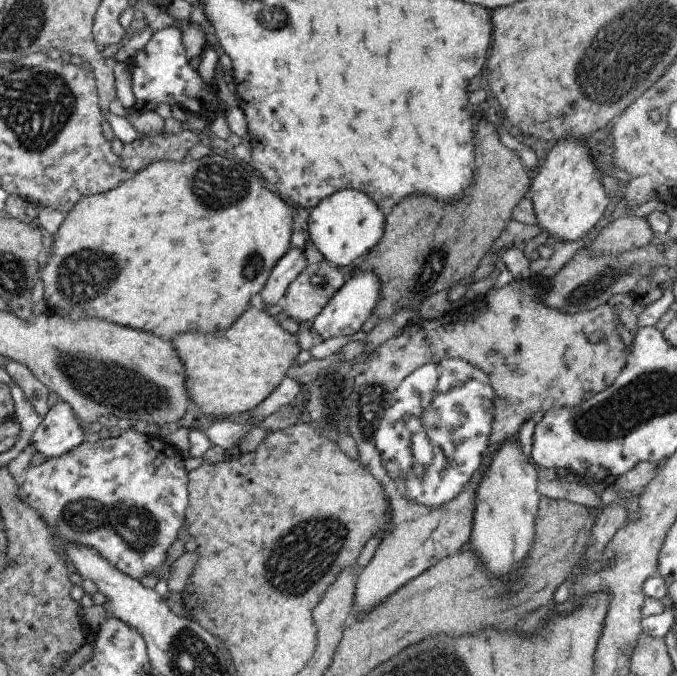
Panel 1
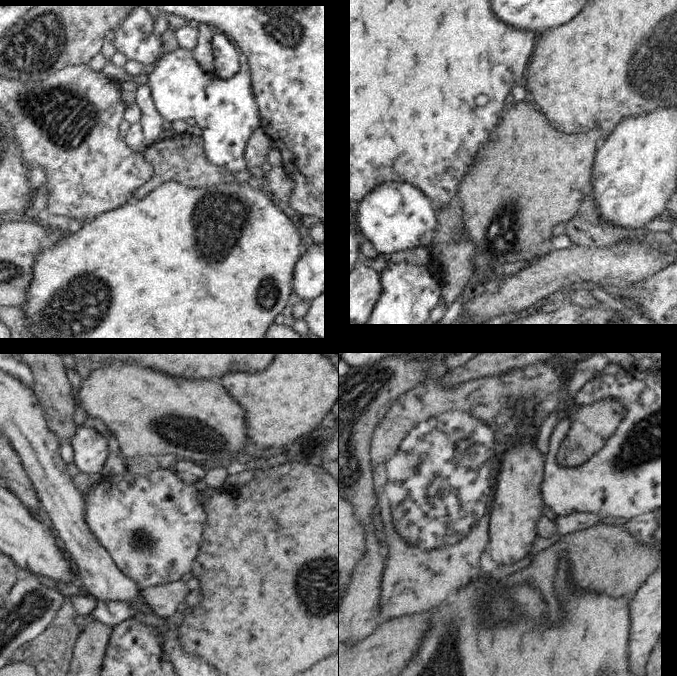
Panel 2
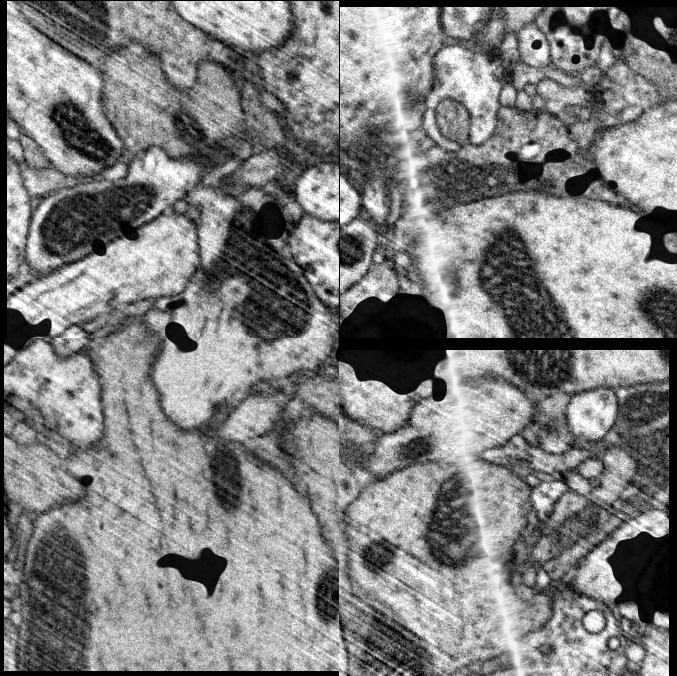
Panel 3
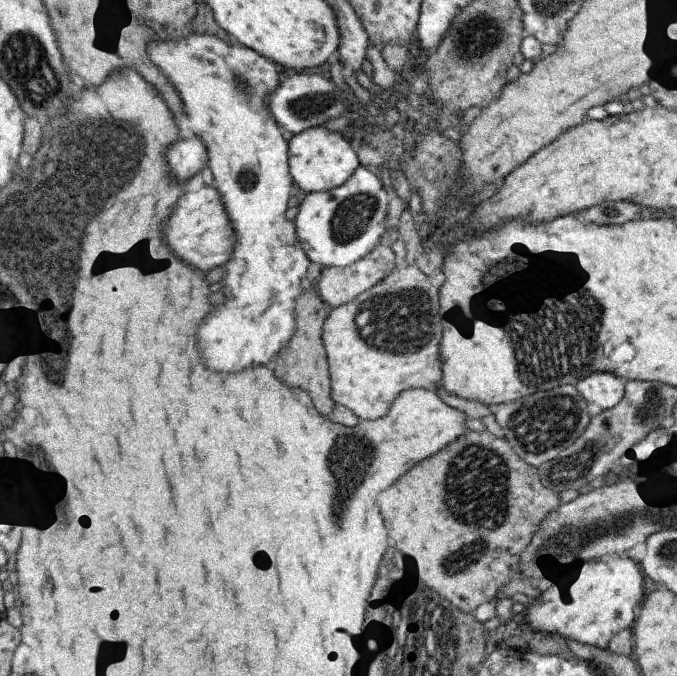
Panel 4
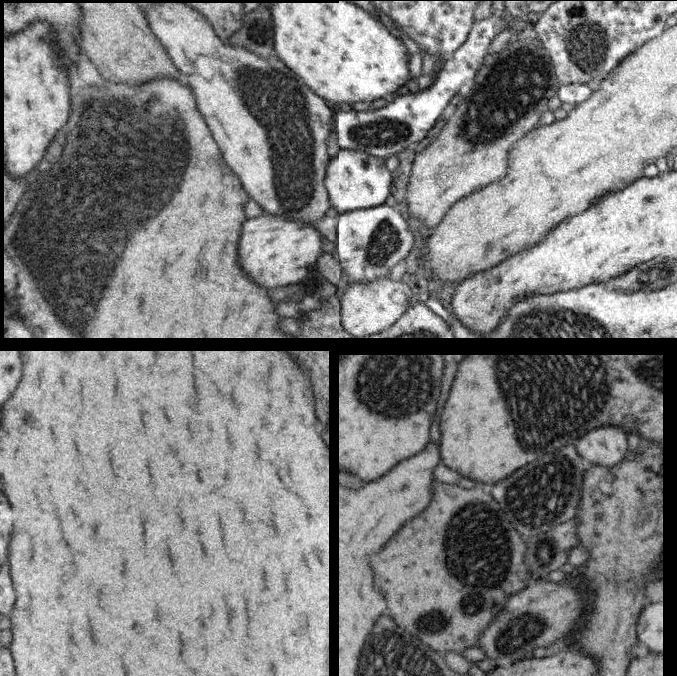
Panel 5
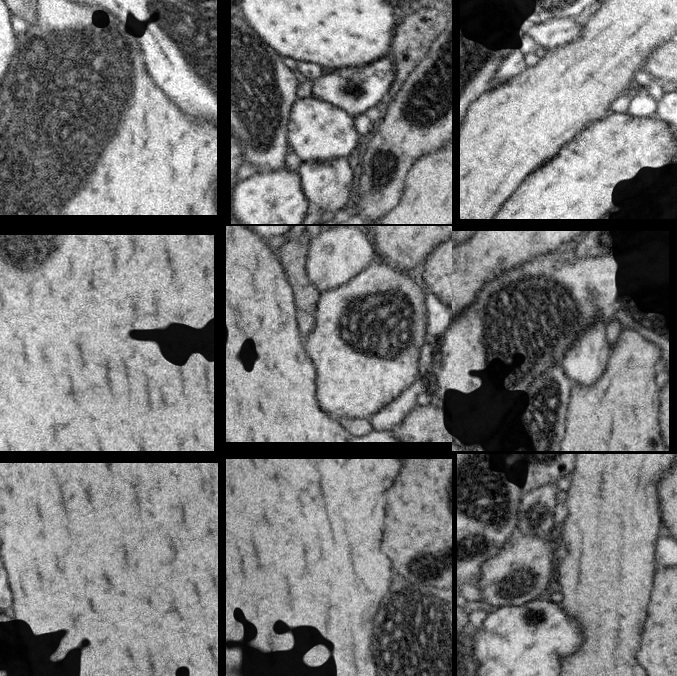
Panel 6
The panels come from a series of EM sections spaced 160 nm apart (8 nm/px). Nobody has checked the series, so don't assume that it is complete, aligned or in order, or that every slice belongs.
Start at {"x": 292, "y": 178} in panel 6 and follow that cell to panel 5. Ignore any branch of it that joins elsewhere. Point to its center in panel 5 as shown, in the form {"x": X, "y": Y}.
{"x": 279, "y": 252}

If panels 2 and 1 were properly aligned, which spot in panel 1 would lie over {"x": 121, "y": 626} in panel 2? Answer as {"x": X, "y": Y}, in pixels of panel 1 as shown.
{"x": 99, "y": 600}

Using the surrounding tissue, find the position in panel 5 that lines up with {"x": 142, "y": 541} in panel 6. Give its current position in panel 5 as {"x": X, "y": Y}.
{"x": 149, "y": 565}

